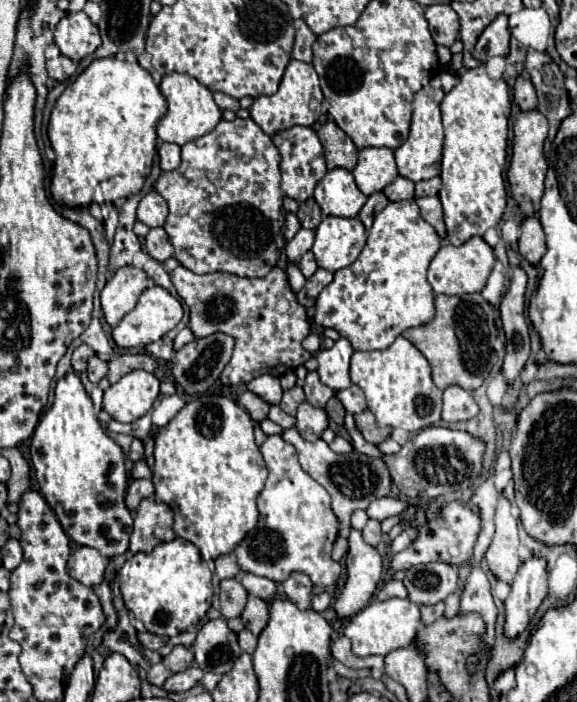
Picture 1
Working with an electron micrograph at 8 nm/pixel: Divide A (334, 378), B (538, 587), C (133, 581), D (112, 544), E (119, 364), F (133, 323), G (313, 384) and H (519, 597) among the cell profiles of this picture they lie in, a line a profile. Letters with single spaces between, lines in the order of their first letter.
A
B H
C
D
E
F
G

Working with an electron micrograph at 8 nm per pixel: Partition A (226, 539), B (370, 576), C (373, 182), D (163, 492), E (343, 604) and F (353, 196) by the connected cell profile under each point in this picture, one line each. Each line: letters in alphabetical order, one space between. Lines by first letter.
A D
B E
C
F

